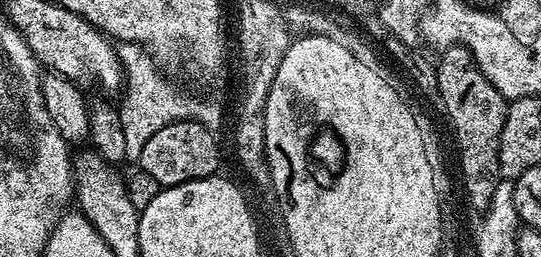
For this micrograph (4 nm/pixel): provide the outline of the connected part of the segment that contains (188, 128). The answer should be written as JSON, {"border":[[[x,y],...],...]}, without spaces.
{"border":[[[170,123],[164,129],[160,129],[156,137],[149,139],[136,163],[141,171],[156,177],[162,189],[197,179],[209,179],[219,174],[218,143],[214,139],[217,139],[215,132],[209,131],[201,123]]]}

